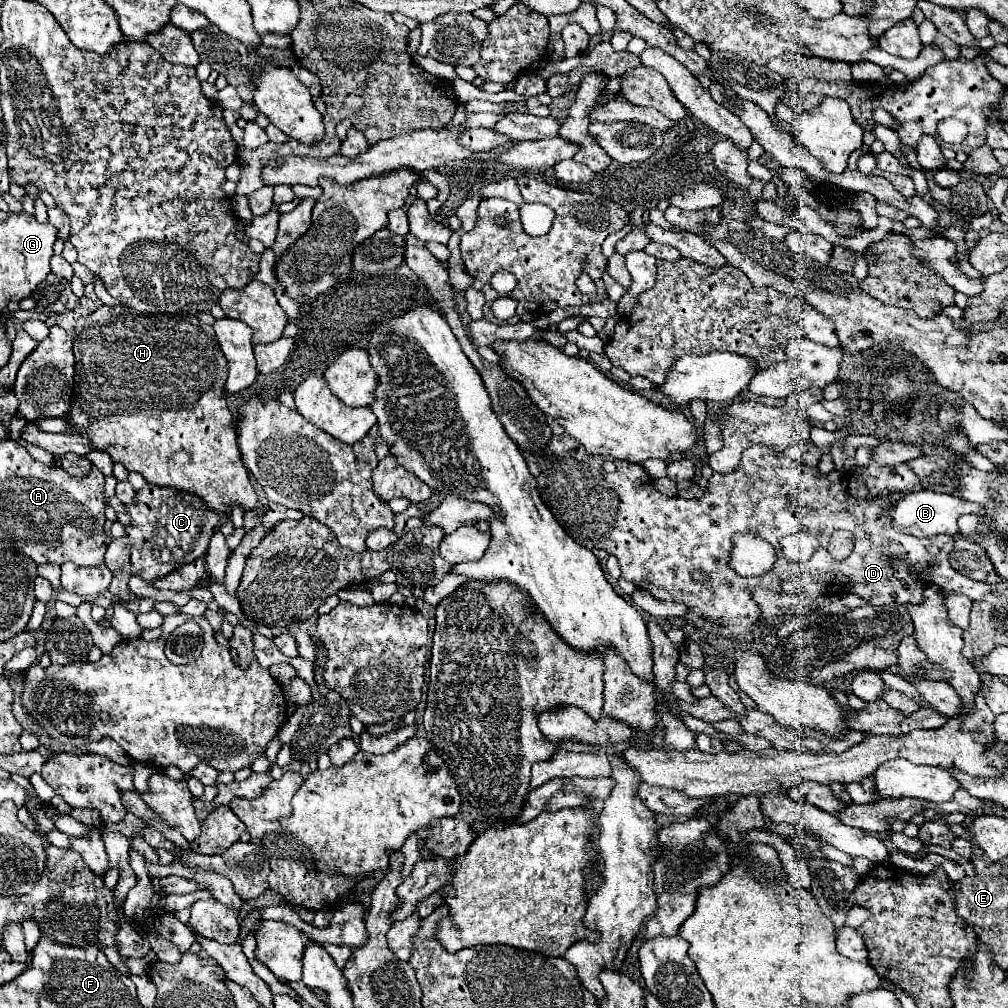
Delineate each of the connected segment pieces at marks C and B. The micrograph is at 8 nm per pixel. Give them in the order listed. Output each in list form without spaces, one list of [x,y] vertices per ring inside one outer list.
[[[147,484],[137,492],[135,504],[127,506],[127,514],[131,516],[131,526],[125,528],[125,536],[113,540],[105,554],[105,564],[113,572],[113,582],[109,592],[123,602],[135,602],[141,599],[129,590],[129,576],[139,576],[147,584],[167,576],[171,570],[185,566],[187,562],[195,562],[205,556],[209,548],[209,540],[215,528],[229,518],[231,512],[219,514],[211,510],[203,498],[185,490],[171,490],[169,486],[151,486]]]
[[[921,490],[921,492],[913,492],[903,496],[897,504],[895,510],[891,512],[893,518],[893,526],[899,532],[911,534],[911,536],[939,536],[939,534],[947,534],[951,538],[959,536],[959,526],[957,520],[961,514],[979,514],[981,522],[979,522],[979,534],[989,534],[991,526],[987,526],[987,522],[983,522],[983,506],[975,506],[975,502],[963,502],[963,498],[959,496],[949,496],[949,494],[939,494],[939,492],[931,492],[931,490]]]

